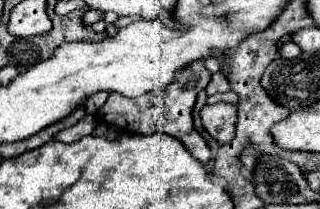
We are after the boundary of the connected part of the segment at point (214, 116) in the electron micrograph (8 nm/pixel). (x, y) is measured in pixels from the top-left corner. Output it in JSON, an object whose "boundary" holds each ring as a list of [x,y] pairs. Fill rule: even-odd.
{"boundary":[[[213,104],[201,110],[203,128],[219,142],[225,144],[235,138],[235,106],[233,104]]]}

